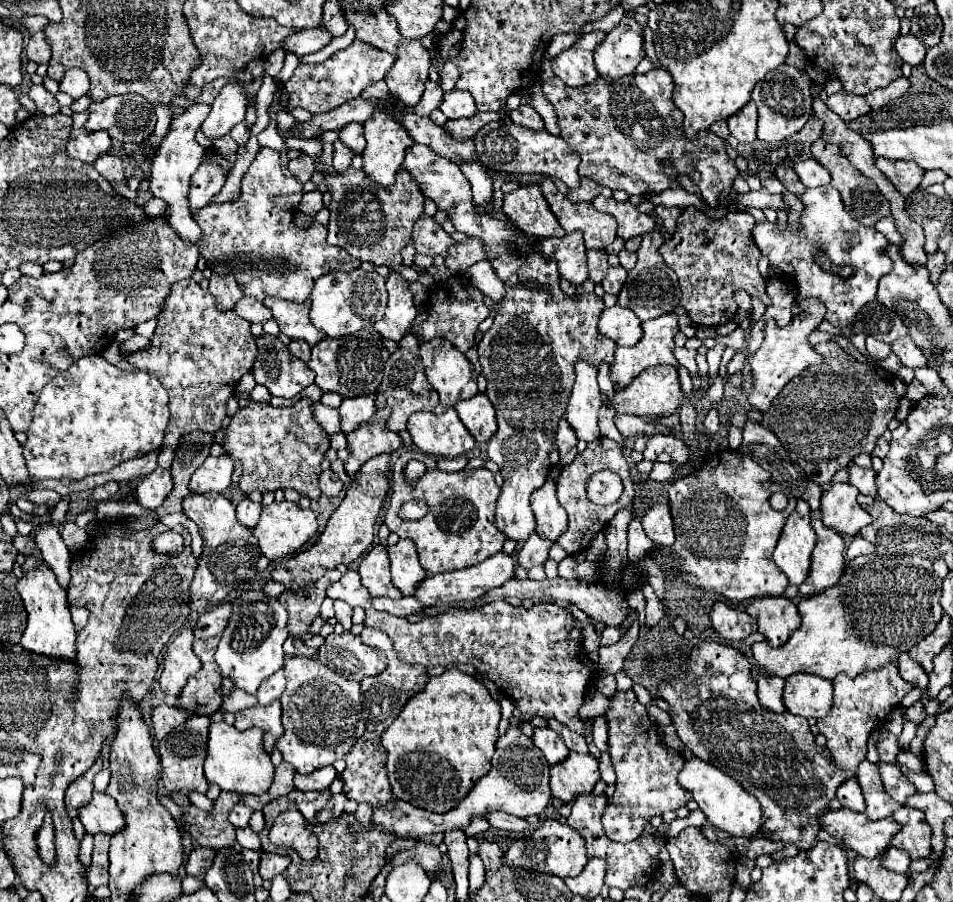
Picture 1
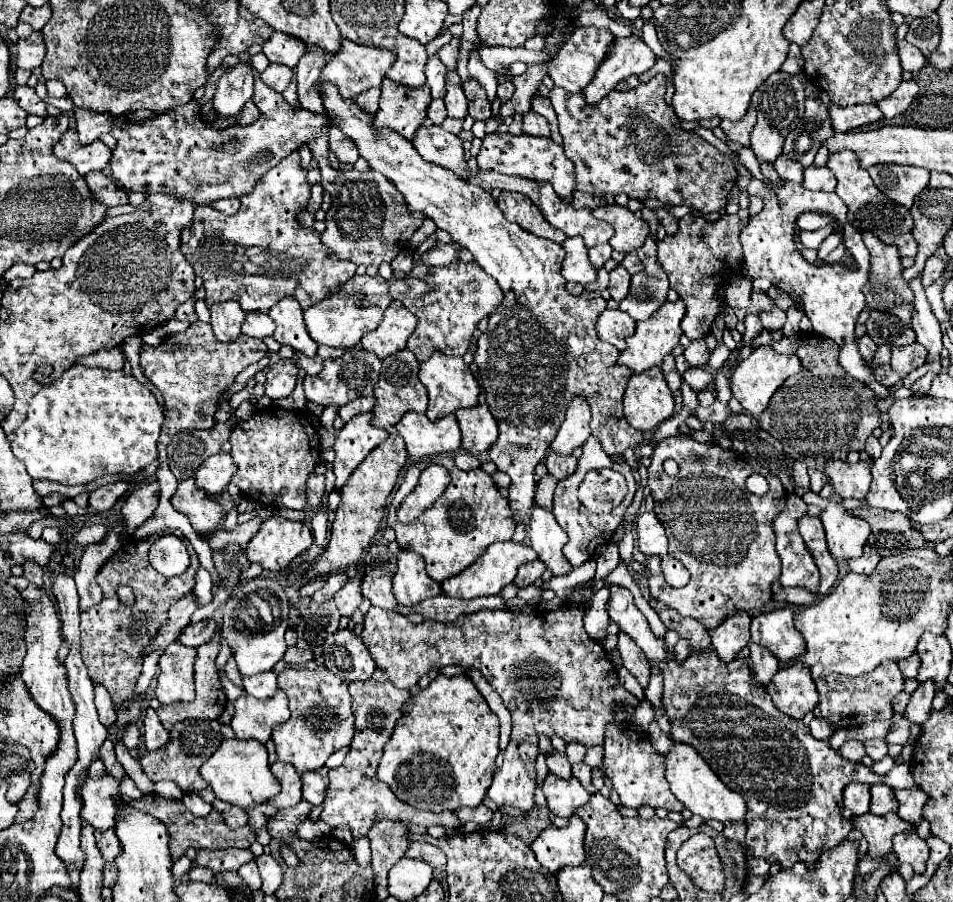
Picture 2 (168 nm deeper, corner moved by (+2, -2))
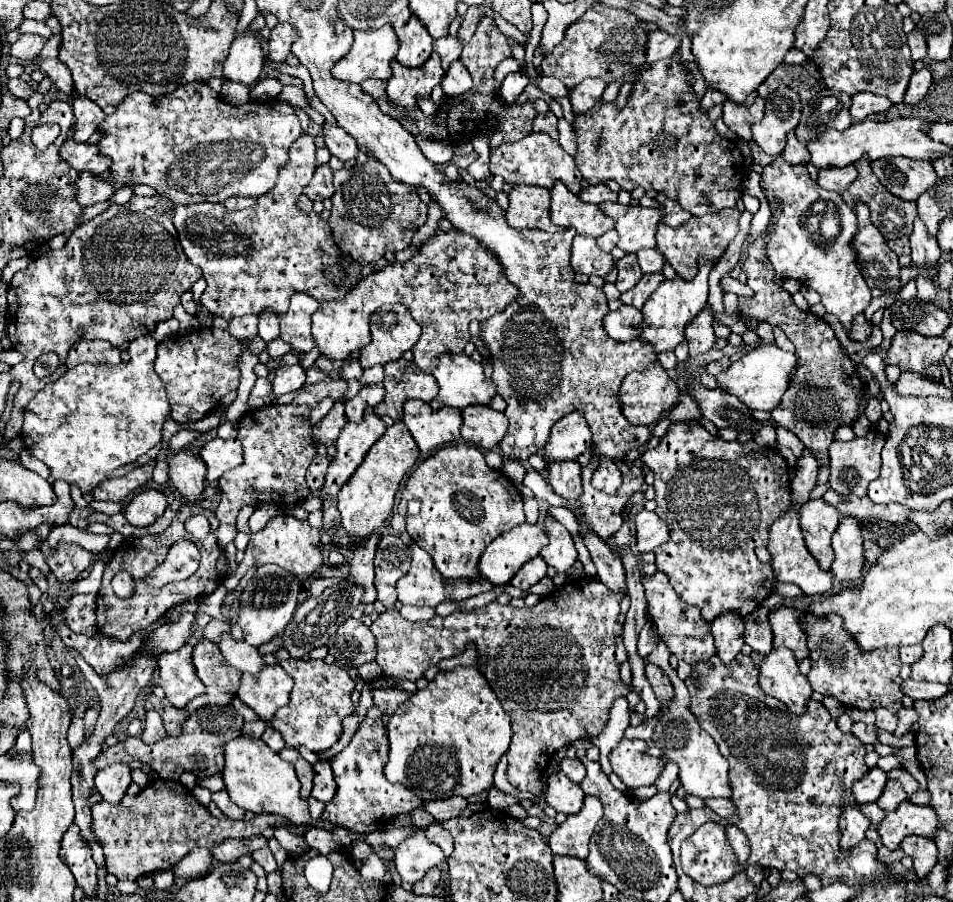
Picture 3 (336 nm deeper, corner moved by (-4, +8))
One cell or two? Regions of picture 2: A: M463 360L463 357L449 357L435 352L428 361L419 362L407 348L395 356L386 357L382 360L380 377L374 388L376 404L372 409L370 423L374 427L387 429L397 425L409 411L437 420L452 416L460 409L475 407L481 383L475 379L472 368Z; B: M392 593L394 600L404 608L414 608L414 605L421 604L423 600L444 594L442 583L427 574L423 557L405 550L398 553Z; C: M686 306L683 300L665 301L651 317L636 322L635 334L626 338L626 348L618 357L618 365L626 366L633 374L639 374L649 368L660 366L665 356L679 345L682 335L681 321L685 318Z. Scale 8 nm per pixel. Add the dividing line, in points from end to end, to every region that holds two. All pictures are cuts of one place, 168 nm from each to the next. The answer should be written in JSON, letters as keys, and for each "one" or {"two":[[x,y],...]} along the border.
{"A":{"two":[[420,362],[417,375],[427,393],[425,413]]},"B":"one","C":"one"}

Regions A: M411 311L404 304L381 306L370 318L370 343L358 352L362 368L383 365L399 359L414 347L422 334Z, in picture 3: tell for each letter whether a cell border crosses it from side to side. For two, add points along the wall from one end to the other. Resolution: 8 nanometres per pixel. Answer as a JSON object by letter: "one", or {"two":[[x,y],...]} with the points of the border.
{"A":"one"}

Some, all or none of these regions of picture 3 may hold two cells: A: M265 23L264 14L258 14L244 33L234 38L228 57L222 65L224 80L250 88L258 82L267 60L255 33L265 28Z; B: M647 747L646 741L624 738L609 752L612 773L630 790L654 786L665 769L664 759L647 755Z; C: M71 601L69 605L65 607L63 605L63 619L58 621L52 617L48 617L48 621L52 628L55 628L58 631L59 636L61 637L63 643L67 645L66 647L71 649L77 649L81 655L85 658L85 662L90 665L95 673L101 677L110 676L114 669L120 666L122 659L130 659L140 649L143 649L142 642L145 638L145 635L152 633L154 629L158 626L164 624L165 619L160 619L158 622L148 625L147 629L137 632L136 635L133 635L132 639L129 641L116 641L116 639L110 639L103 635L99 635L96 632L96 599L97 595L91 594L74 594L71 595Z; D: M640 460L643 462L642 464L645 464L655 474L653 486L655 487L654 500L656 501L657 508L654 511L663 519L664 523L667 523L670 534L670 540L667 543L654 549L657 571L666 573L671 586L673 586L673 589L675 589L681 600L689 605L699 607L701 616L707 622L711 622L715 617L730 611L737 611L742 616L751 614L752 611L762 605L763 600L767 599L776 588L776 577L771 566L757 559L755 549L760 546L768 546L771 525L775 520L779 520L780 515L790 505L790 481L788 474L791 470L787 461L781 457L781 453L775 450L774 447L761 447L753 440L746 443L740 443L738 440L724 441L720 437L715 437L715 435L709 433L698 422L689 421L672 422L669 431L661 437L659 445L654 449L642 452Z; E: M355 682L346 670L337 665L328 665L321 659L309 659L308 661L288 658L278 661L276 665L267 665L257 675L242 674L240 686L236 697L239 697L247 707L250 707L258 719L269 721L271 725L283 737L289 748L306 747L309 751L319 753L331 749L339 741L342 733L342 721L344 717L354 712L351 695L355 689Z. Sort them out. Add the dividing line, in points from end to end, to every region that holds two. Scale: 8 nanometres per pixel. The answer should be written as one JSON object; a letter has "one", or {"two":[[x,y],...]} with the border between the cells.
{"A":"one","B":"one","C":{"two":[[62,620],[75,633],[90,635],[96,632]]},"D":"one","E":{"two":[[278,664],[293,680],[293,686],[289,693],[289,702],[280,707],[270,721]]}}

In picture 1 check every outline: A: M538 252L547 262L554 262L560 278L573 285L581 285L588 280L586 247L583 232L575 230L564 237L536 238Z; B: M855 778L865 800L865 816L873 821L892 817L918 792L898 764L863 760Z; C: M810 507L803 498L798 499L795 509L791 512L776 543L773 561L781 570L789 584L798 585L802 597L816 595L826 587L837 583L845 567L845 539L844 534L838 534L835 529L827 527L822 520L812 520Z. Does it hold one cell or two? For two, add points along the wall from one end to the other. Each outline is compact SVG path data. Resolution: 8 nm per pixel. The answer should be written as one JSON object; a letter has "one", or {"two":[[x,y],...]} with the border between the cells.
{"A":"one","B":{"two":[[878,764],[883,789],[900,805]]},"C":{"two":[[812,520],[810,524],[816,539],[810,555],[807,576],[800,585]]}}

